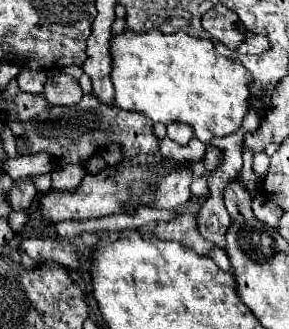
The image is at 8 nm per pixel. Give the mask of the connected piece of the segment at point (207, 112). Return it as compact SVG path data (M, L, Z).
M124 31L118 37L112 37L112 83L114 83L114 103L116 107L124 111L138 111L150 117L154 123L188 123L194 129L194 135L208 143L214 137L224 137L230 133L236 133L242 127L244 115L248 113L248 101L250 101L250 83L252 77L248 71L234 59L228 59L224 55L218 55L212 41L196 39L186 33L172 33L164 35L160 31L148 31L148 33L134 33Z

